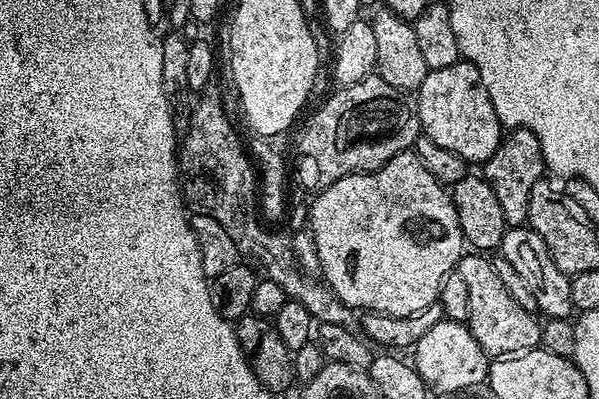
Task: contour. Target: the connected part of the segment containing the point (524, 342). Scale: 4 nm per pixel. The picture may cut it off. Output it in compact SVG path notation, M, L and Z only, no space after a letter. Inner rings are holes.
M463 255L456 271L468 286L468 327L487 354L494 358L505 358L541 345L542 326L539 317L524 310L524 306L520 306L520 302L508 294L508 286L500 282L500 274L496 274L493 259L489 255Z

